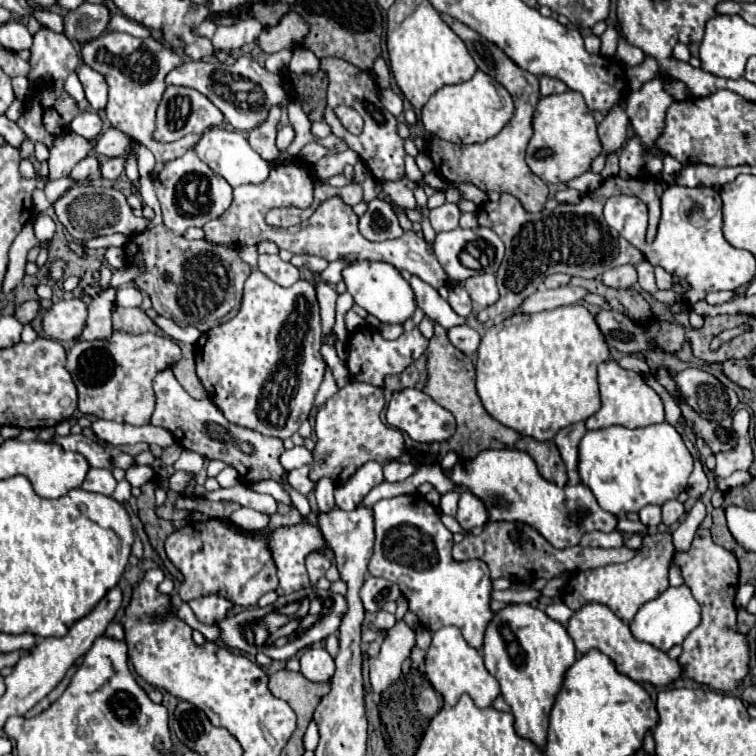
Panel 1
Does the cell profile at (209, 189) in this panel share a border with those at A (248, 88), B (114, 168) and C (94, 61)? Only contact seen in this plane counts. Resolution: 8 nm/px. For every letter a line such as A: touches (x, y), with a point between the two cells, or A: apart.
A: apart
B: apart
C: touches (177, 157)

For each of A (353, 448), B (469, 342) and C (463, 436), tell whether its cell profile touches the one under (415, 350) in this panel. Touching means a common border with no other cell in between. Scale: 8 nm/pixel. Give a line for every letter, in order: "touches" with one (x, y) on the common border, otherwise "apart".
A: touches (368, 383)
B: apart
C: touches (408, 366)

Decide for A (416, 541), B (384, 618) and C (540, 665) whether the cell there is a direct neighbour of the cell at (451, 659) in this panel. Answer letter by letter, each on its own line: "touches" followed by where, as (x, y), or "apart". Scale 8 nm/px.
A: touches (460, 633)
B: apart
C: touches (490, 672)

